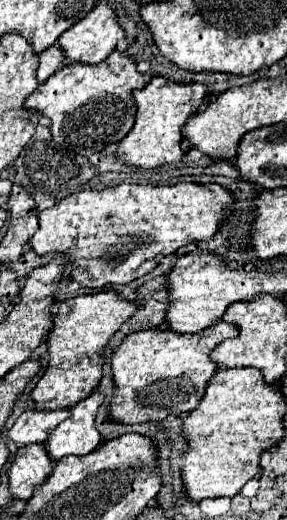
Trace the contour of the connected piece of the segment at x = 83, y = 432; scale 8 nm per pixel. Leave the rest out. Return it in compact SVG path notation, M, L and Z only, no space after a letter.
M91 394L89 398L73 406L69 410L69 418L63 420L53 432L49 432L43 444L51 460L61 460L67 454L83 456L99 446L101 438L95 430L95 414L101 402L103 394Z

